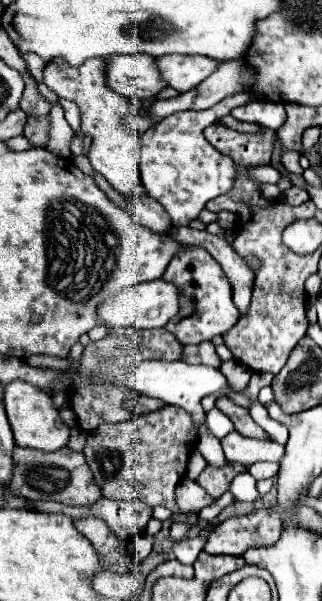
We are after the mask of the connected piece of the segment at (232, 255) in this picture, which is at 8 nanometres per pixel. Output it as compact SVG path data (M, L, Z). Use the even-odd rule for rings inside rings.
M180 226L174 232L174 240L188 244L188 246L200 246L208 250L214 260L224 268L232 290L234 290L234 304L244 314L250 306L250 294L254 286L254 274L252 270L244 264L244 260L232 250L228 240L224 236L214 236L206 230L194 230L190 226Z

